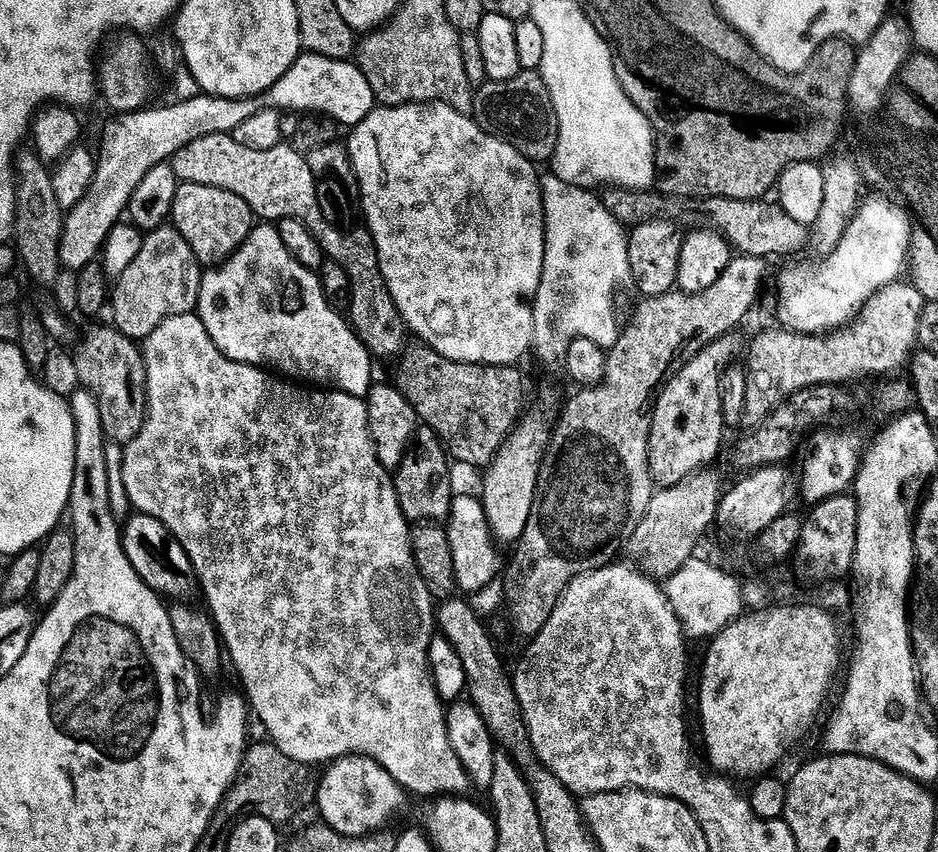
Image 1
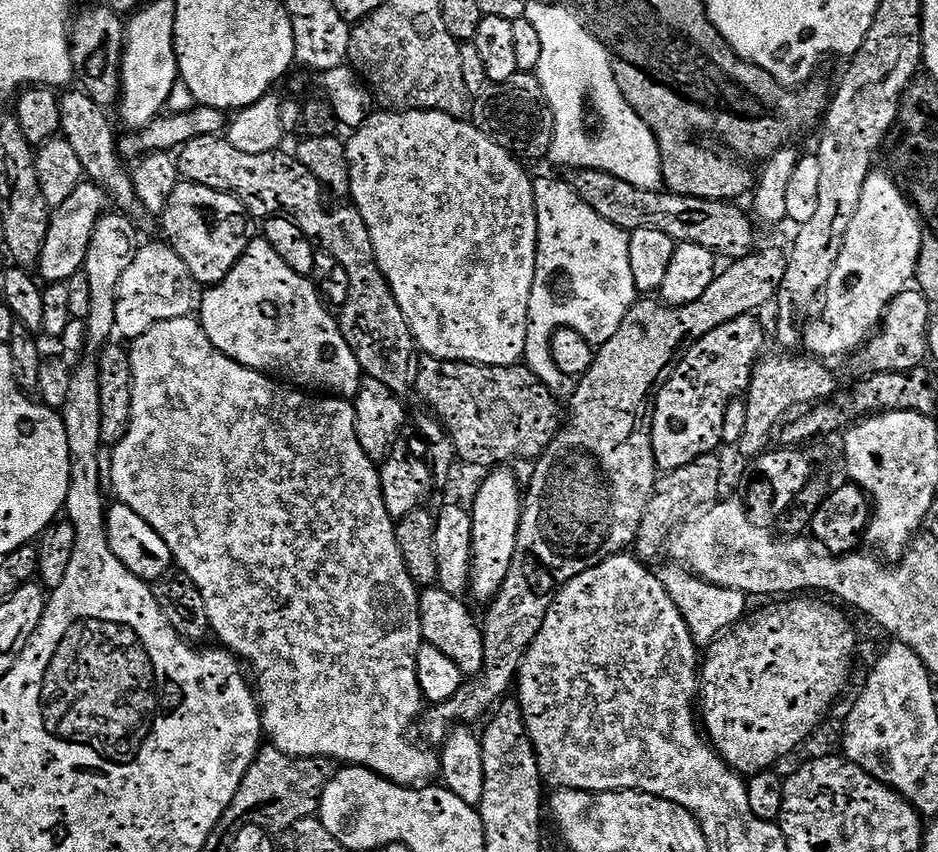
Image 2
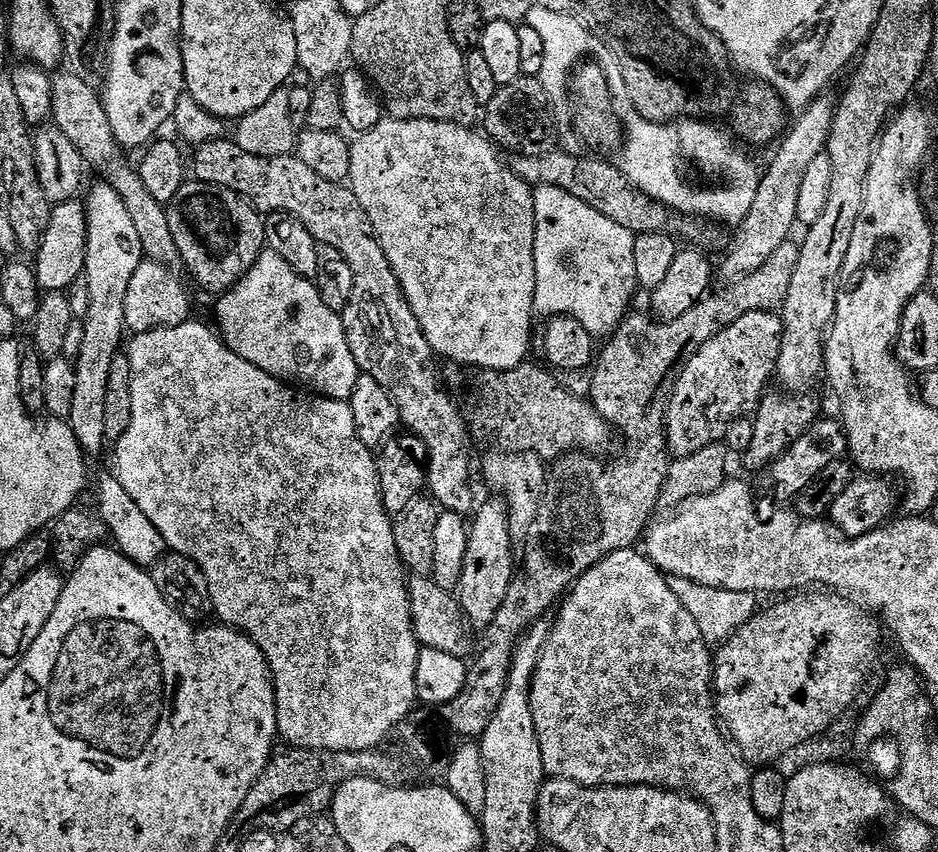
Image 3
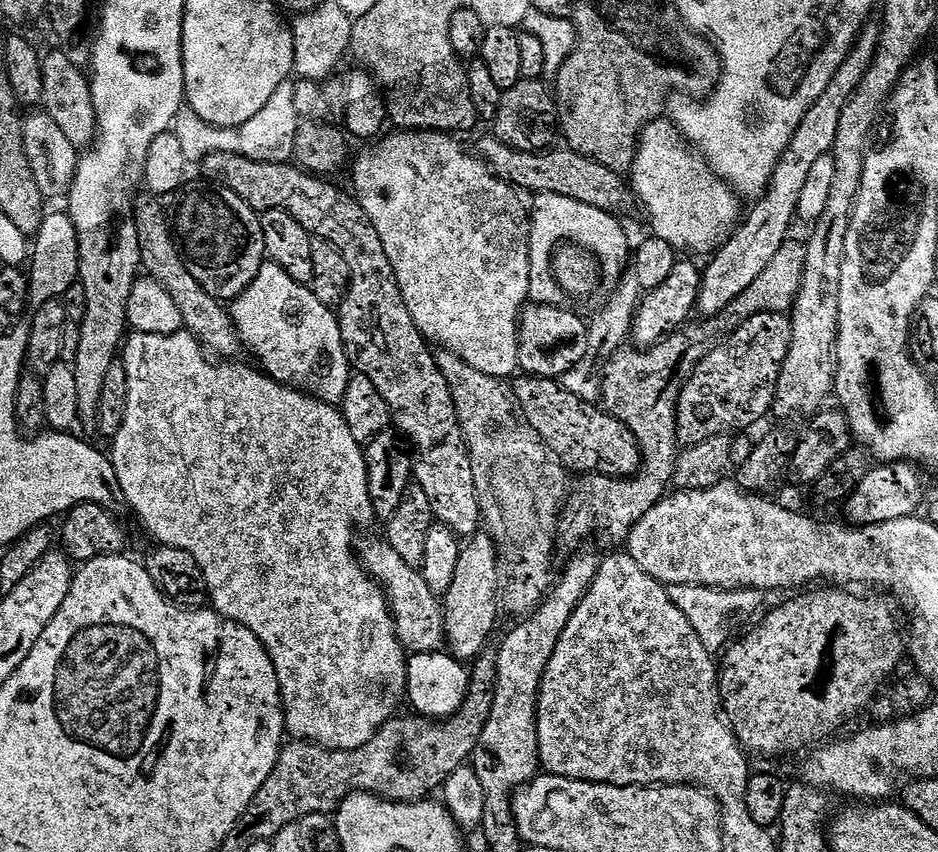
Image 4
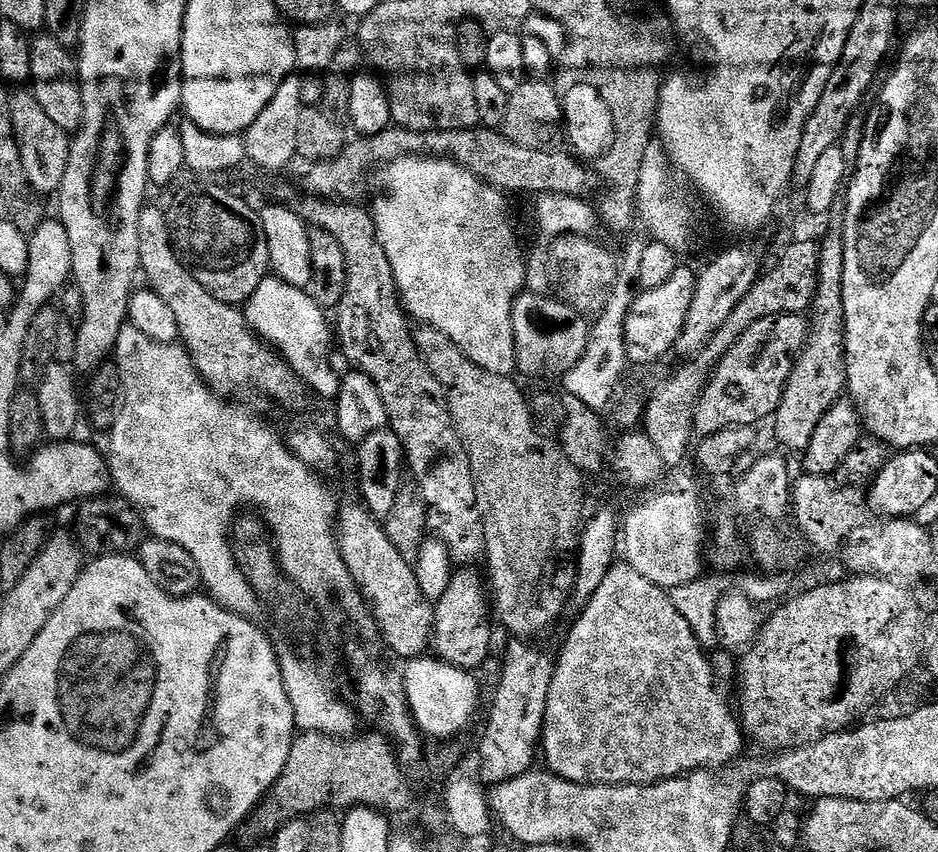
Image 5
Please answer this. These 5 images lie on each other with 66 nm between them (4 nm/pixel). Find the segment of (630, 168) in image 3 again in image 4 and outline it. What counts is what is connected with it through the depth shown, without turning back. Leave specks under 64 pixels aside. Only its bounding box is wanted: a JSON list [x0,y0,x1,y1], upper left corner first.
[630,118,742,256]

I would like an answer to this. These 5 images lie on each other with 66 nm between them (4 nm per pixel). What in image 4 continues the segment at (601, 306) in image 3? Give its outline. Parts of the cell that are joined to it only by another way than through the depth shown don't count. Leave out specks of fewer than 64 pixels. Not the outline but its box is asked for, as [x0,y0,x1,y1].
[528,192,630,305]

